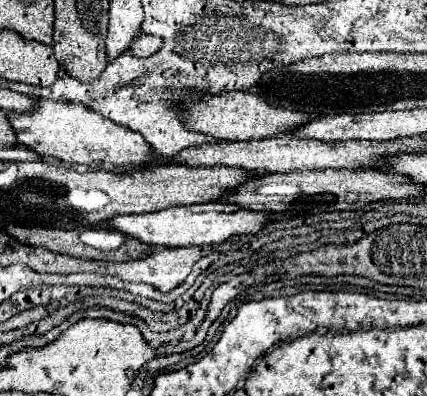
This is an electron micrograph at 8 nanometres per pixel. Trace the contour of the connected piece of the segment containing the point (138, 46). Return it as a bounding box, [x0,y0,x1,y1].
[131,34,163,56]

